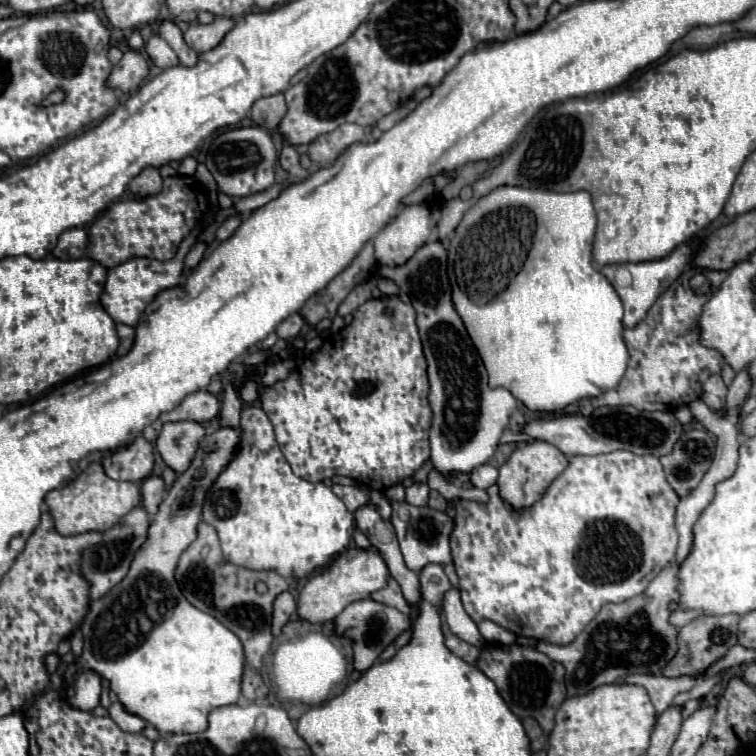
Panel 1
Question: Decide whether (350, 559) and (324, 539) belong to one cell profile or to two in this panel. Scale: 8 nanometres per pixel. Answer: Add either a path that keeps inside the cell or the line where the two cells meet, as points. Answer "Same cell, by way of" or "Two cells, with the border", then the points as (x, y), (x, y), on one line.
Two cells, with the border (304, 580), (316, 571), (323, 569), (333, 558), (336, 558), (351, 546)

